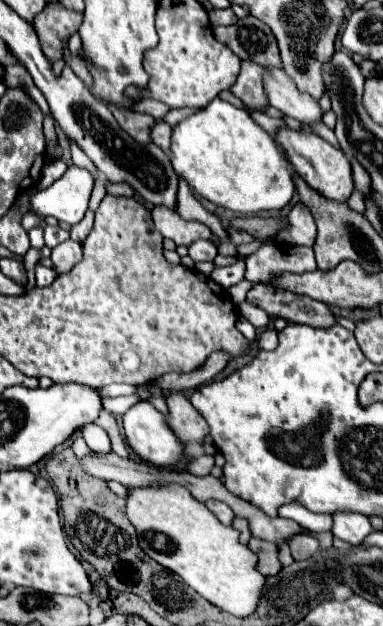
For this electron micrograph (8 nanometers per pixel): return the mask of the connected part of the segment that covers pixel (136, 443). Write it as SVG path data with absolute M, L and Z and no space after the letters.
M140 401L124 413L124 433L126 433L128 445L134 449L134 453L142 461L146 461L154 467L172 469L174 465L178 465L184 459L184 443L176 437L176 433L172 433L164 415L148 401Z

